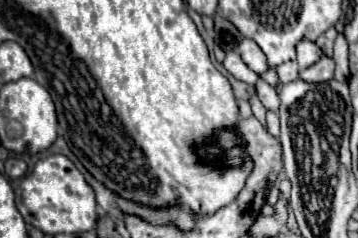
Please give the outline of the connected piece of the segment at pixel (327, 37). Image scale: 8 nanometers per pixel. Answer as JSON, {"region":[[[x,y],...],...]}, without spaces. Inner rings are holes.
{"region":[[[329,28],[327,32],[323,32],[315,42],[319,44],[319,48],[327,54],[327,56],[331,56],[333,54],[333,42],[335,42],[335,36],[337,36],[337,30],[335,28]]]}

